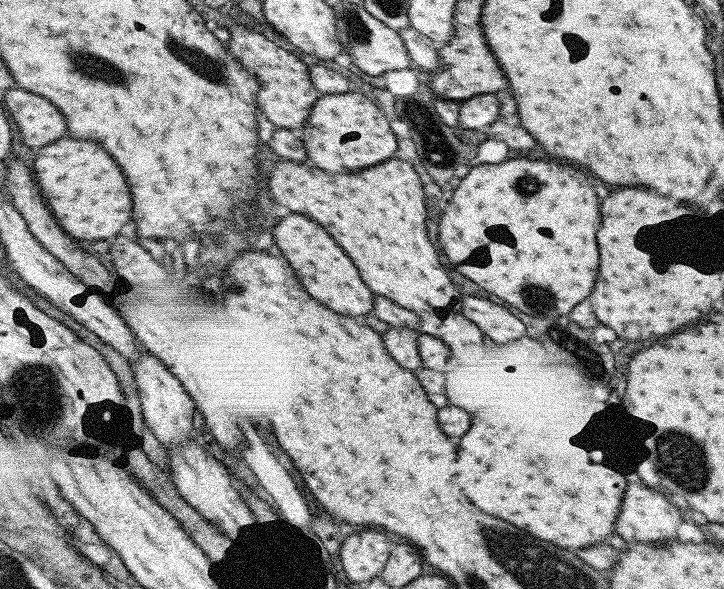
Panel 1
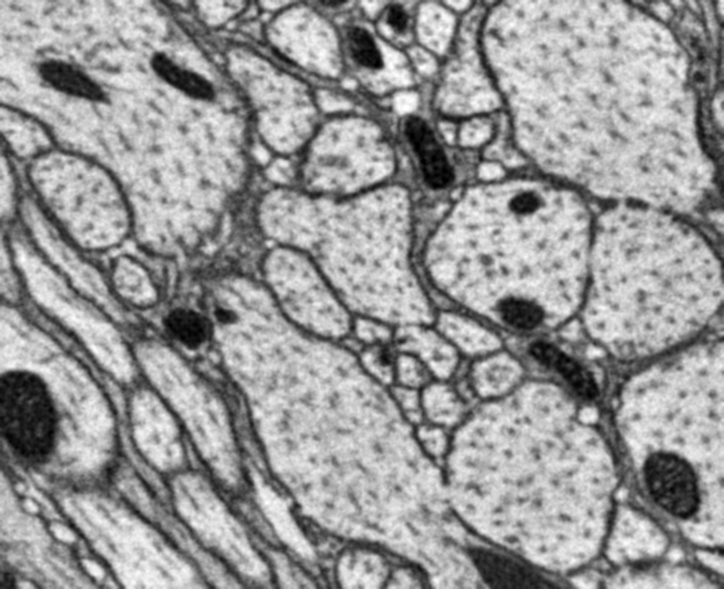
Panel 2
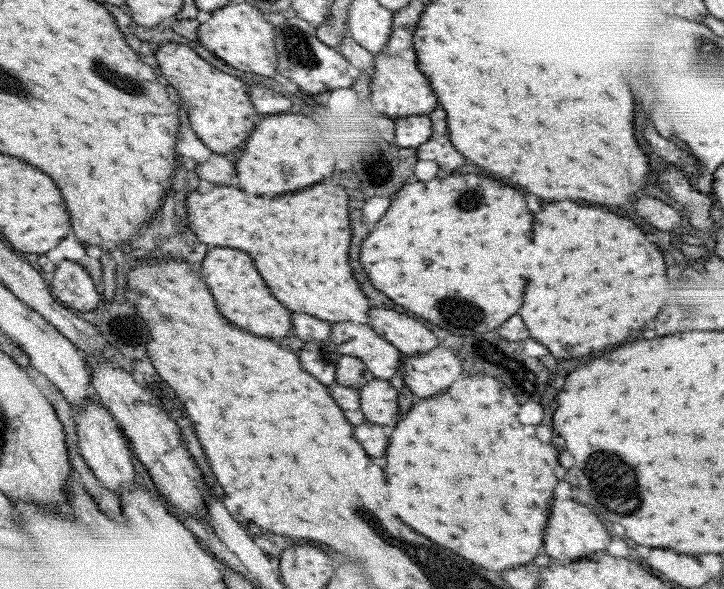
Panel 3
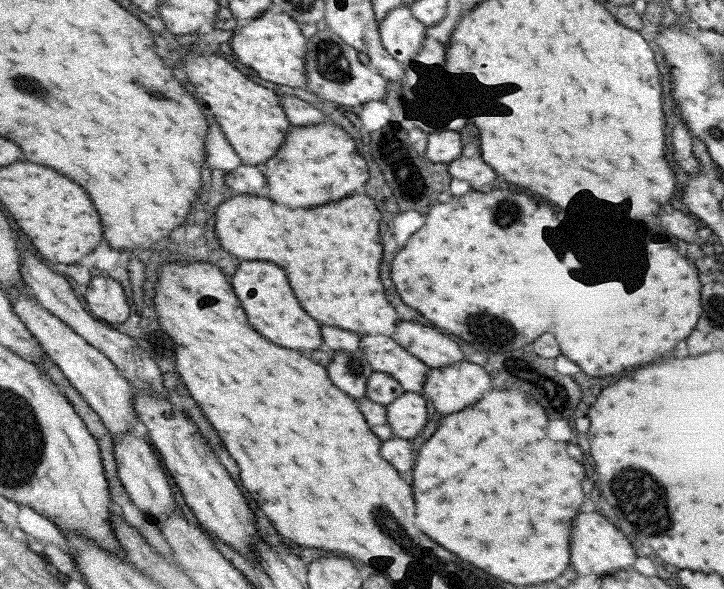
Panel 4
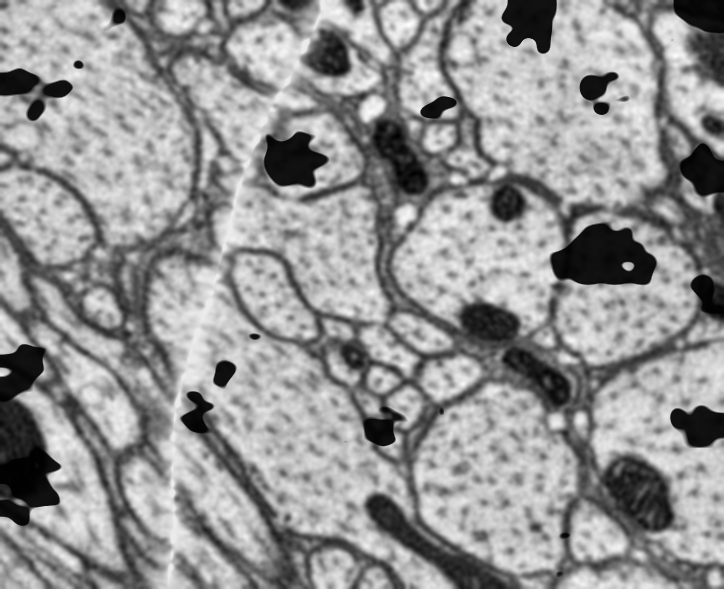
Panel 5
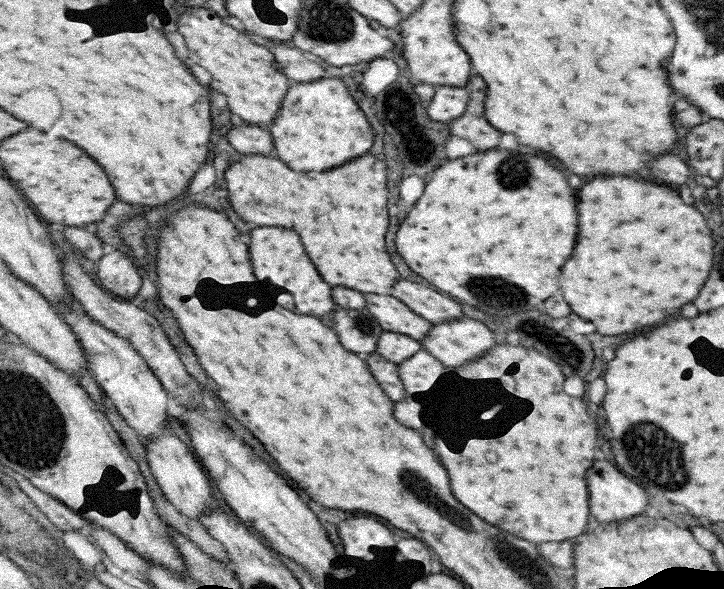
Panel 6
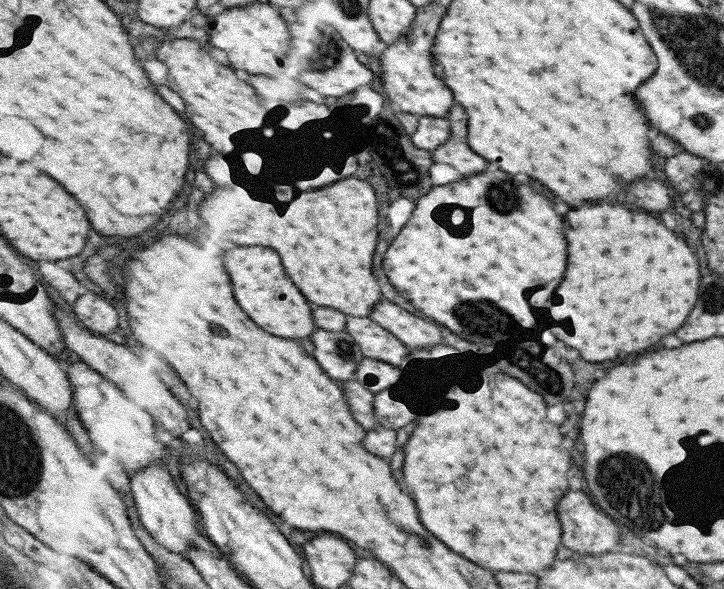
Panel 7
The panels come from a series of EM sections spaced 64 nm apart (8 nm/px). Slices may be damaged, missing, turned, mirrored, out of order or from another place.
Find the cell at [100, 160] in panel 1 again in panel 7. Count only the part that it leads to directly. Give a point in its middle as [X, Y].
[41, 219]

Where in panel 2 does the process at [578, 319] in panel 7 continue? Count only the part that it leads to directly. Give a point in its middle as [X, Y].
[656, 282]

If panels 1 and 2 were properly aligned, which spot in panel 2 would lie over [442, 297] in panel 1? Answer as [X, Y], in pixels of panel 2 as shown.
[422, 317]

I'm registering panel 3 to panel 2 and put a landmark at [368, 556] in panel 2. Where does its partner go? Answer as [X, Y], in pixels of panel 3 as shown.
[313, 558]

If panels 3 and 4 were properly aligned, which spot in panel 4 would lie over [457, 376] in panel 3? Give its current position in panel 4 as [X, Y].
[490, 394]

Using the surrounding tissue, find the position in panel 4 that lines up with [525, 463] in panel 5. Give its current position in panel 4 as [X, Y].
[523, 470]

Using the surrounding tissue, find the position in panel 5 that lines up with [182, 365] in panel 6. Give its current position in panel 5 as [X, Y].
[167, 400]

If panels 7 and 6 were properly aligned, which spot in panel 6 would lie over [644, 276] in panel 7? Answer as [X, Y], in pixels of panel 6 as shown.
[655, 244]

